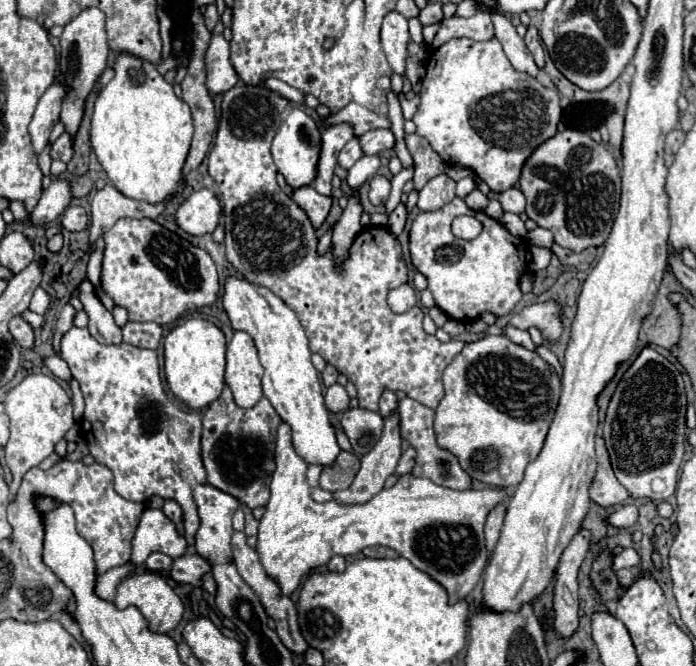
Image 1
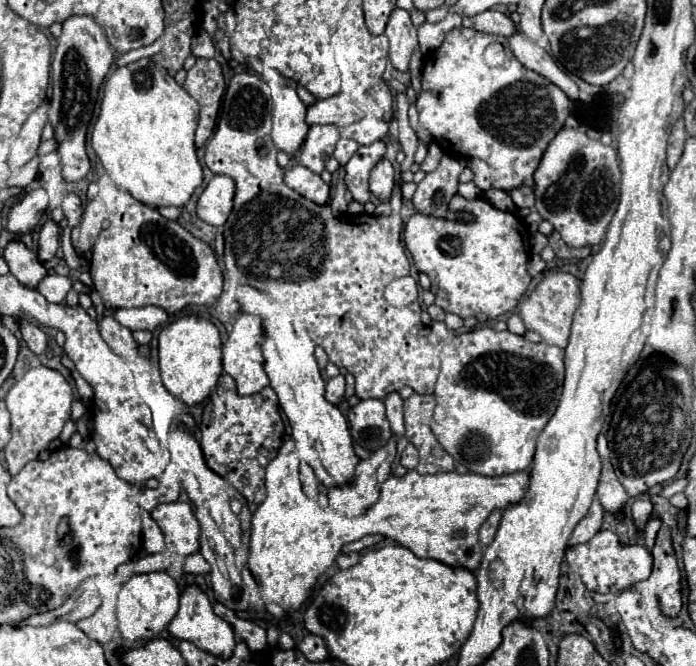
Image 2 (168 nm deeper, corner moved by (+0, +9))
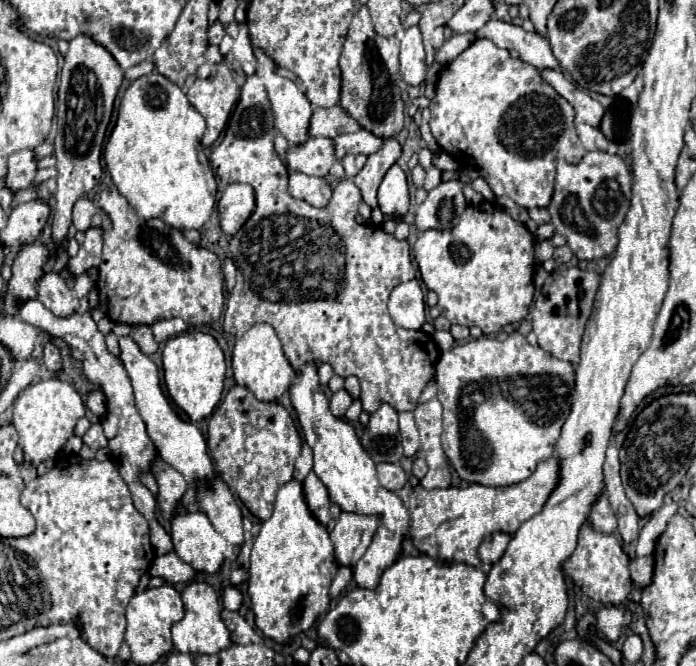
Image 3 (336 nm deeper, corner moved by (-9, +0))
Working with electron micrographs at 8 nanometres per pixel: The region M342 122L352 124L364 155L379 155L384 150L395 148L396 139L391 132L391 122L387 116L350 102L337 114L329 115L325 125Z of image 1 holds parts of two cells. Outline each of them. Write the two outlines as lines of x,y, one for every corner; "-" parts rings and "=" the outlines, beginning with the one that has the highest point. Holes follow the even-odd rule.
350,102
345,108
339,110
337,114
329,115
326,118
325,125
339,124
342,122
352,124
356,137
370,132
373,129
391,128
389,117
382,116
355,102
=
373,129
358,137
364,155
379,155
384,150
393,150
396,139
391,129

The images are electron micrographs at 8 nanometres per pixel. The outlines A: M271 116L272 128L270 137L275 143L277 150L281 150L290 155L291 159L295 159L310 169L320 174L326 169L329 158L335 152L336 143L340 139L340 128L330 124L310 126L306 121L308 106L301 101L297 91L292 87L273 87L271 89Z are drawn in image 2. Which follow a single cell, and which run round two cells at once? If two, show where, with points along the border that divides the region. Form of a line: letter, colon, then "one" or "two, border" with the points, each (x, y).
A: two, border (310, 126), (297, 151), (296, 157)

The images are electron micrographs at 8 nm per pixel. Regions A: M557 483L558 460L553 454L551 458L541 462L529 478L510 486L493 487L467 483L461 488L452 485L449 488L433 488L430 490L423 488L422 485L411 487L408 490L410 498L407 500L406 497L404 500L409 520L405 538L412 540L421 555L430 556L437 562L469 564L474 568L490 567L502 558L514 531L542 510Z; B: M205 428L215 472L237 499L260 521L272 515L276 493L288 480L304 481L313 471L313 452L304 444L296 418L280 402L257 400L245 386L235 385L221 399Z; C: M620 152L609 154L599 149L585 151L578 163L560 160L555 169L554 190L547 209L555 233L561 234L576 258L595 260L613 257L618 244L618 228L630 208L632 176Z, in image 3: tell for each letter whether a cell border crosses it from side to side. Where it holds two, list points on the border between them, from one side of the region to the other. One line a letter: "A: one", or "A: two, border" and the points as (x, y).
A: two, border (510, 535), (501, 530), (496, 531), (487, 535), (479, 543), (477, 555), (484, 566)
B: two, border (304, 444), (294, 461), (293, 477)
C: one

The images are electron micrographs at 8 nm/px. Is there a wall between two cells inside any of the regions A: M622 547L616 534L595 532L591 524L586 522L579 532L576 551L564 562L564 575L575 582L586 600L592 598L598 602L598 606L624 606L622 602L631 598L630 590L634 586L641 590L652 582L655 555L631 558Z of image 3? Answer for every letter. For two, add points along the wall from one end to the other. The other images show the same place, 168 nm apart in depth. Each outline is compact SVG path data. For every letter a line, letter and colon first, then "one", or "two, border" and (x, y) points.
A: one

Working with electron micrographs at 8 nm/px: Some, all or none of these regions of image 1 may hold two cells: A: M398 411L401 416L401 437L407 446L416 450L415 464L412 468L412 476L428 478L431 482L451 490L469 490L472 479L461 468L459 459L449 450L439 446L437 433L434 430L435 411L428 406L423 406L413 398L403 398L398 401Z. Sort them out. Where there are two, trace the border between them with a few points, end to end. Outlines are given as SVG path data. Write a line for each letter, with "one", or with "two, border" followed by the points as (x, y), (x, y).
A: one

